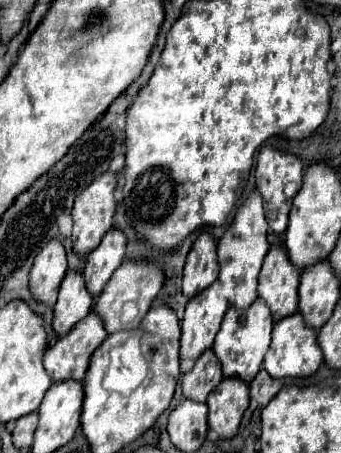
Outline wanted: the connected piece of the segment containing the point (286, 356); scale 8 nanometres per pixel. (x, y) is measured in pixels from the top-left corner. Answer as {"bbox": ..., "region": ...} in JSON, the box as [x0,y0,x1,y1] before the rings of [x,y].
{"bbox":[263,313,323,379],"region":[[[295,313],[293,317],[285,317],[279,323],[273,325],[273,339],[271,347],[265,355],[265,365],[263,369],[273,377],[273,379],[283,379],[283,377],[309,377],[317,373],[319,365],[323,361],[323,353],[317,345],[317,333],[303,325],[303,317]]]}

